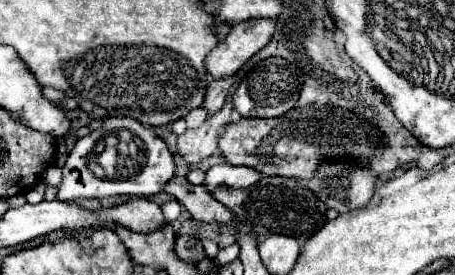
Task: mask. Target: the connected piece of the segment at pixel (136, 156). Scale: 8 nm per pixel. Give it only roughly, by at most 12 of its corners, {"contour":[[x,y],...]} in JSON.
{"contour":[[103,119],[63,165],[57,199],[149,197],[175,177],[135,119]]}

